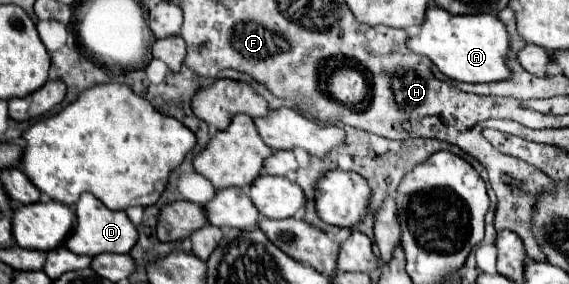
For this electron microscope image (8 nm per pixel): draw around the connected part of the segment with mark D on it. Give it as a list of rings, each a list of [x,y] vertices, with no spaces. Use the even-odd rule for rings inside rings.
[[[82,193],[76,203],[76,227],[66,239],[66,247],[76,255],[98,255],[98,253],[128,253],[138,239],[138,231],[124,211],[110,211],[92,193]]]

